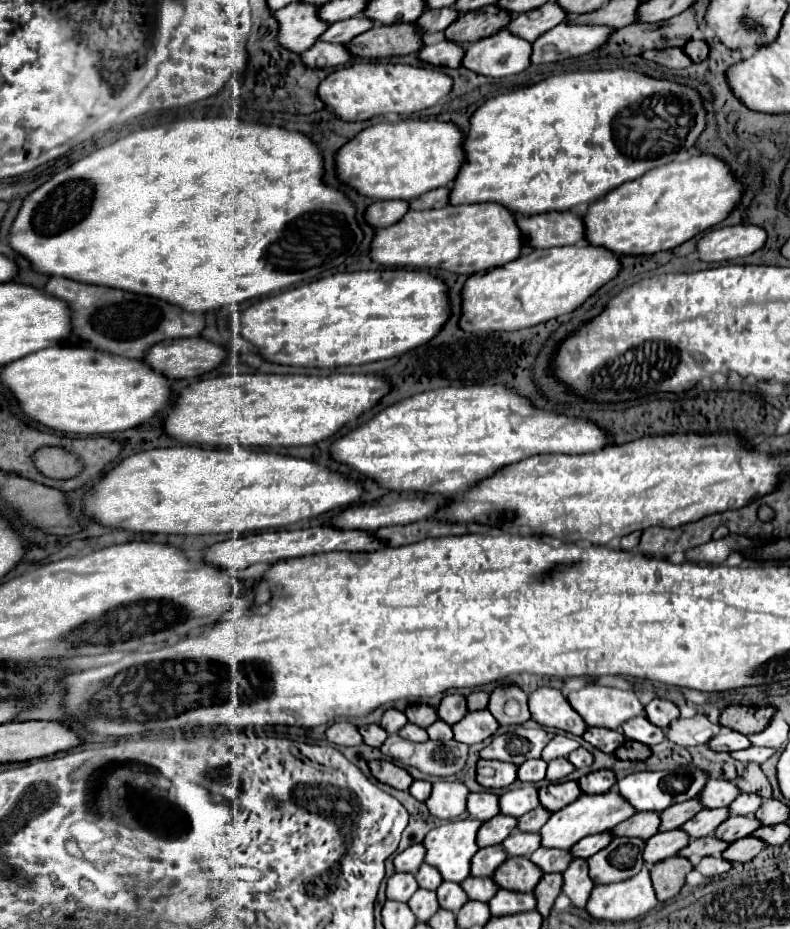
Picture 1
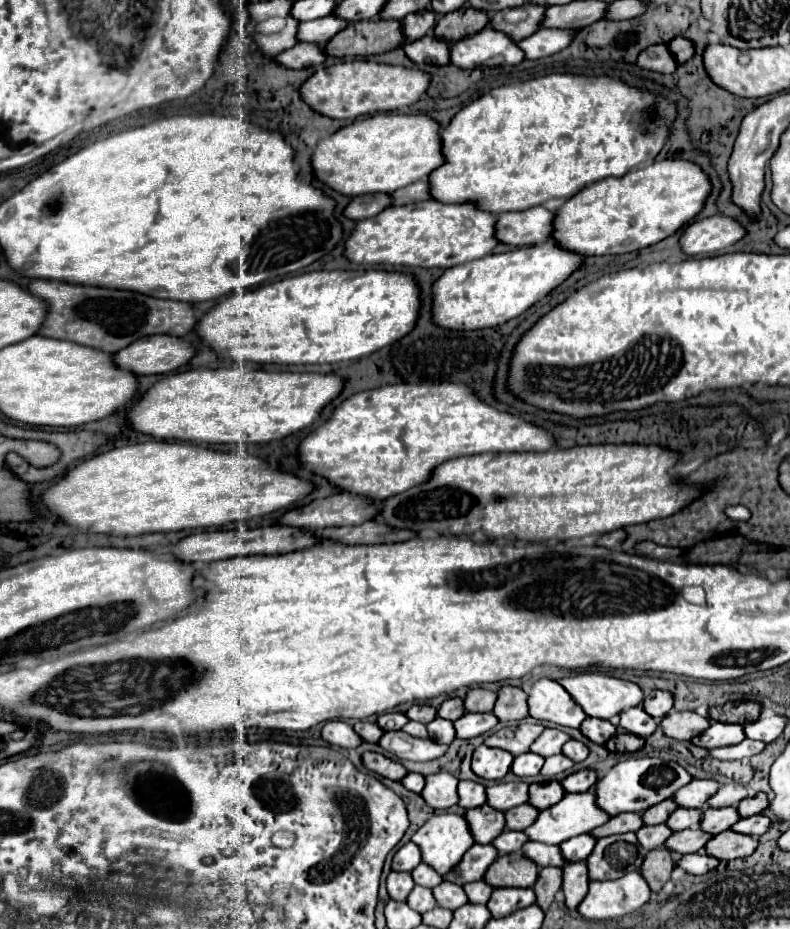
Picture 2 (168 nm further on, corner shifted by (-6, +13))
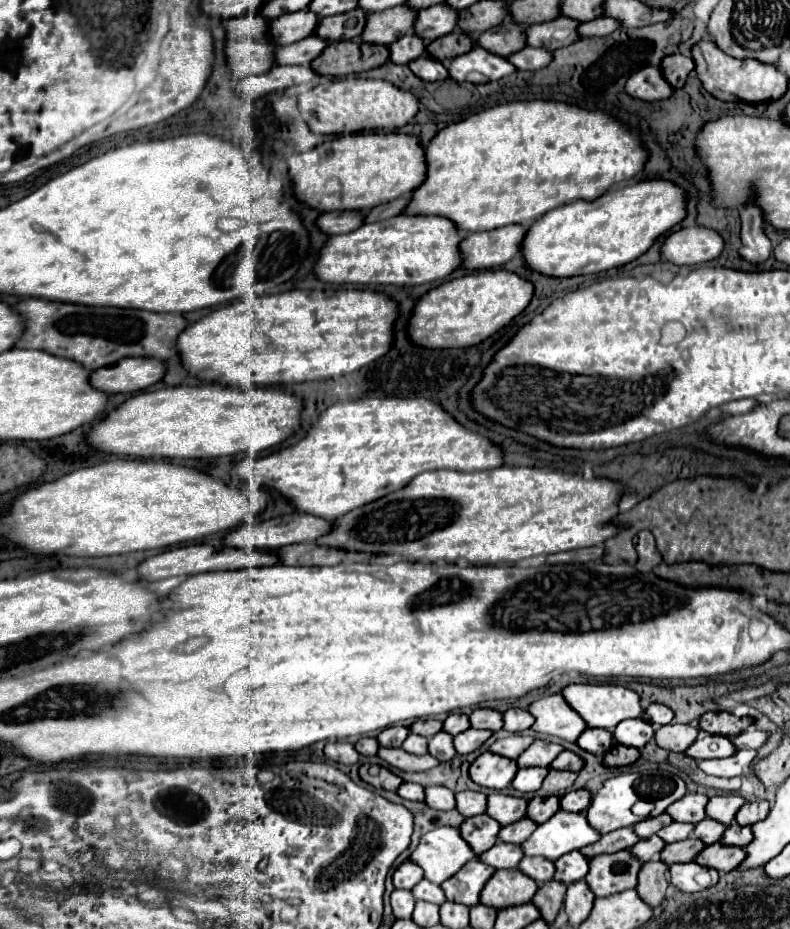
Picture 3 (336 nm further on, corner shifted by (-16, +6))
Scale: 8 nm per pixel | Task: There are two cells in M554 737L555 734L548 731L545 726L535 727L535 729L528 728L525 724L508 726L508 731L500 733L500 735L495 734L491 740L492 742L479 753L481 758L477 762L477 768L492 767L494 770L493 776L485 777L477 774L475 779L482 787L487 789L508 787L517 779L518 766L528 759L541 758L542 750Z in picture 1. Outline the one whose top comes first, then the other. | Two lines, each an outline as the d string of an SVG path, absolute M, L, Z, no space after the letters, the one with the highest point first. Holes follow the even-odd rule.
M525 724L510 725L508 731L495 734L492 742L480 751L479 757L520 766L528 759L541 758L542 750L555 737L545 726L528 728Z
M479 759L477 762L477 768L492 767L494 774L492 777L485 777L479 775L475 777L478 783L487 789L501 789L501 787L508 787L517 779L518 766L512 763L500 762L497 760L485 760Z

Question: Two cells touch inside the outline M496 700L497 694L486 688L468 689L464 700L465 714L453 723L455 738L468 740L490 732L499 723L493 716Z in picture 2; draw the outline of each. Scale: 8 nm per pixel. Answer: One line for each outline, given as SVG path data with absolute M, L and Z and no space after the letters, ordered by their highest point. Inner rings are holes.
M482 687L468 689L464 700L465 713L493 713L497 694Z
M465 713L453 723L456 731L455 738L468 740L478 737L490 732L498 723L499 720L493 716L493 713Z

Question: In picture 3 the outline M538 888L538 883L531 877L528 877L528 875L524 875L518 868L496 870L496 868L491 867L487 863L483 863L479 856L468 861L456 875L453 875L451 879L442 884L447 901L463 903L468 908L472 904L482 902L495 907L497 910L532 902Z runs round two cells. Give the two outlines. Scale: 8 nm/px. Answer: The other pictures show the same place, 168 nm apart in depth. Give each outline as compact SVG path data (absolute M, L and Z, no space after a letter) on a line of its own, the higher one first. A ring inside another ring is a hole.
M479 856L474 857L456 875L442 884L447 901L463 903L468 908L479 903L480 894L496 871L496 868L483 863Z
M500 869L492 875L480 894L480 902L495 909L532 902L539 885L516 869Z

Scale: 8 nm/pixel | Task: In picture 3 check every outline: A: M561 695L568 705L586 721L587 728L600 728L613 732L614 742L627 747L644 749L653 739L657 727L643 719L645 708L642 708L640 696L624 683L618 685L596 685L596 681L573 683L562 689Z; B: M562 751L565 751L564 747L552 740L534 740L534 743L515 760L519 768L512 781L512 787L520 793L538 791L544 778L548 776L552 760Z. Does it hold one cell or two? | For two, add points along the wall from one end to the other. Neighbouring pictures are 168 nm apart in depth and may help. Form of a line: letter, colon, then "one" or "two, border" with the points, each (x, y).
A: two, border (642, 717), (626, 718), (615, 727), (613, 732)
B: two, border (519, 768), (535, 765), (548, 768)

